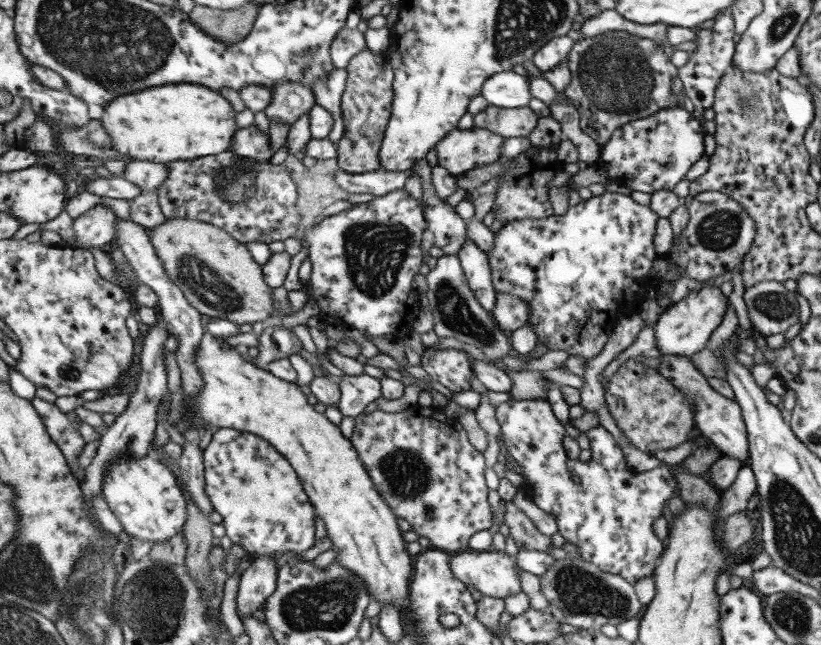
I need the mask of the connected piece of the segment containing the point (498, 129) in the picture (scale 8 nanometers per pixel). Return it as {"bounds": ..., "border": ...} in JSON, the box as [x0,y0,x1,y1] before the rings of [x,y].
{"bounds":[472,105,538,138],"border":[[[489,105],[483,112],[472,116],[475,128],[491,130],[493,134],[499,134],[503,138],[529,137],[532,130],[537,127],[538,116],[529,107],[500,107]]]}

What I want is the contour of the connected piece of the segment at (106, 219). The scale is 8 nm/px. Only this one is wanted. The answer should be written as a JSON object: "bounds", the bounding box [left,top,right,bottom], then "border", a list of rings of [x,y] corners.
{"bounds":[73,205,119,248],"border":[[[97,205],[73,222],[76,245],[79,248],[103,248],[105,244],[116,240],[117,229],[119,229],[119,218],[104,205]]]}

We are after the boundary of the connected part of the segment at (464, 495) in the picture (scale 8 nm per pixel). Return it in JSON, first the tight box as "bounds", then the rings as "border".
{"bounds":[354,403,493,553],"border":[[[418,403],[409,406],[406,409],[402,409],[395,413],[386,413],[385,410],[375,409],[372,413],[365,413],[363,416],[357,418],[354,441],[357,446],[356,449],[360,453],[360,459],[368,468],[369,475],[373,478],[373,483],[377,486],[377,491],[381,492],[385,501],[389,504],[389,507],[393,508],[399,518],[407,520],[412,526],[412,530],[415,533],[421,534],[421,537],[426,537],[437,550],[443,550],[451,553],[462,552],[469,549],[469,538],[477,532],[486,530],[489,532],[489,528],[493,527],[493,508],[489,504],[489,486],[485,482],[485,468],[490,463],[485,461],[483,453],[479,452],[473,443],[470,441],[468,430],[465,430],[463,423],[459,418],[453,418],[443,413],[443,410],[435,407],[423,407]]]}

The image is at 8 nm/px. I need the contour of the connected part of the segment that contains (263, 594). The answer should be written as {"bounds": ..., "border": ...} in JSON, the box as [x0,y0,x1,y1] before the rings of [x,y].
{"bounds":[236,557,278,617],"border":[[[256,557],[240,576],[239,593],[236,597],[237,615],[251,617],[256,610],[264,610],[267,600],[274,595],[278,583],[277,557]]]}

